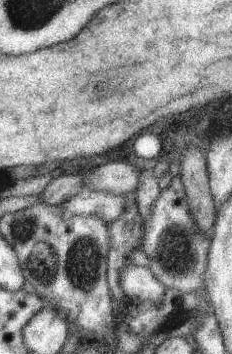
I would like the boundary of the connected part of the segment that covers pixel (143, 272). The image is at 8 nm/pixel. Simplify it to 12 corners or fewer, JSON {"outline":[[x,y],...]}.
{"outline":[[146,267],[119,273],[121,290],[135,304],[157,304],[166,288]]}

